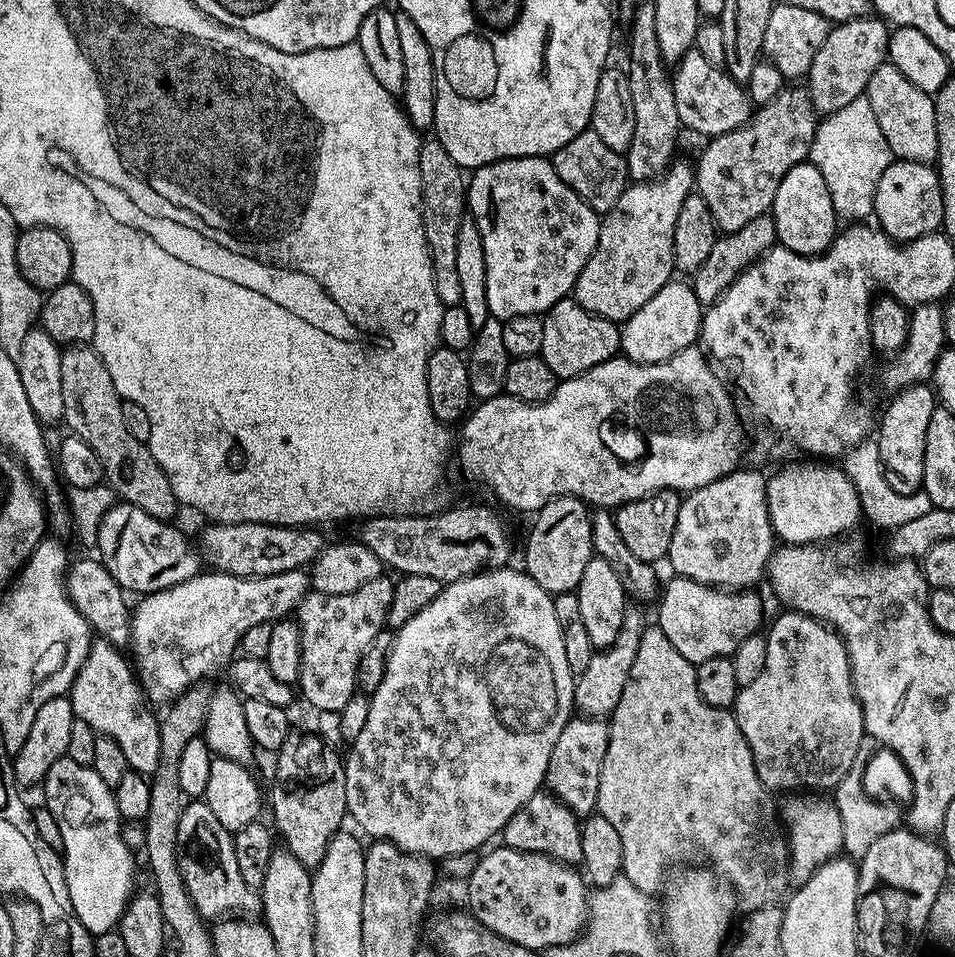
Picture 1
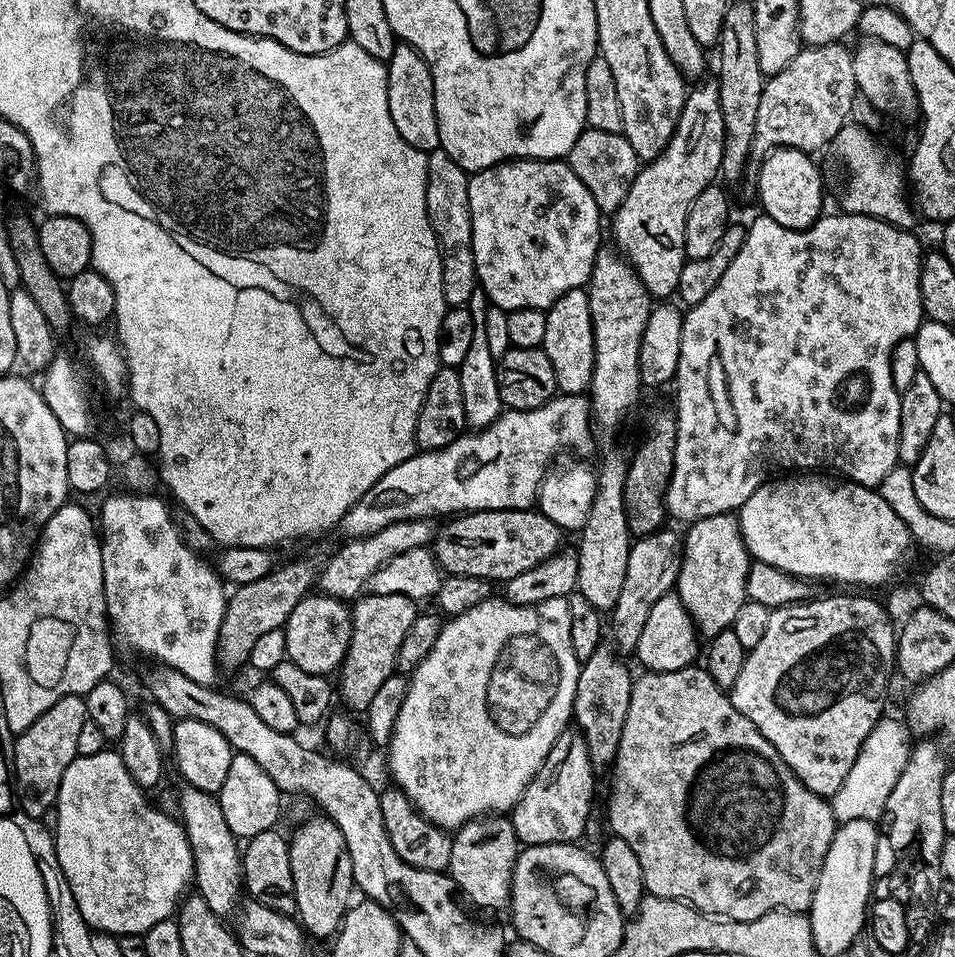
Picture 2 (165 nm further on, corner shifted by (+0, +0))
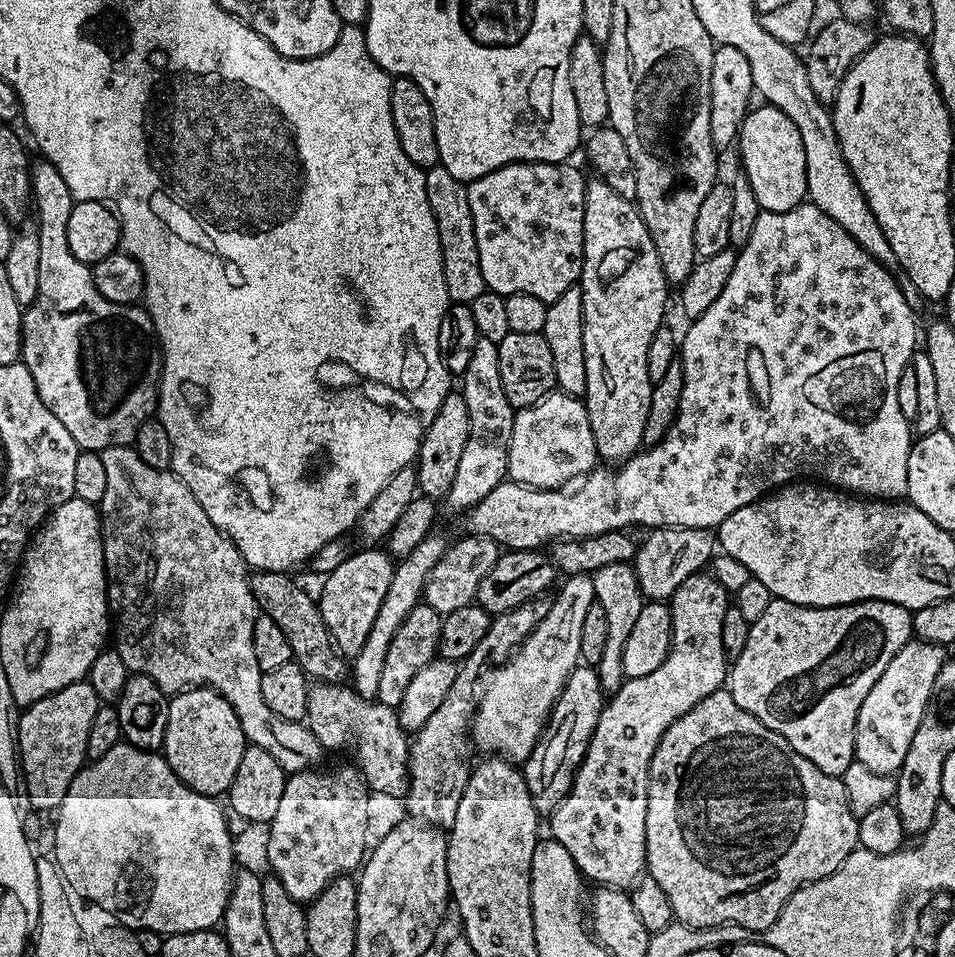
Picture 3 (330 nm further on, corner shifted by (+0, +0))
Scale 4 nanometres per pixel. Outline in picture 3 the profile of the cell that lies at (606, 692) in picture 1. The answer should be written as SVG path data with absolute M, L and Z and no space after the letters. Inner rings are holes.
M653 528L636 549L634 567L638 586L649 601L664 602L674 595L686 578L697 575L713 559L718 540L711 528Z

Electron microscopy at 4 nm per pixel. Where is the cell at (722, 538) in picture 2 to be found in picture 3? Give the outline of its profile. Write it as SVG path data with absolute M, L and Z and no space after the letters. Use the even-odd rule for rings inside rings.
M697 574L686 578L670 598L672 610L672 645L666 662L642 678L625 679L617 692L611 693L598 718L598 726L590 738L590 746L582 758L571 790L550 813L551 839L566 846L570 858L593 885L628 890L641 879L646 858L646 808L648 806L648 779L650 762L658 750L660 739L678 718L710 694L725 687L730 672L730 661L722 646L722 618L730 606L730 593L711 574Z

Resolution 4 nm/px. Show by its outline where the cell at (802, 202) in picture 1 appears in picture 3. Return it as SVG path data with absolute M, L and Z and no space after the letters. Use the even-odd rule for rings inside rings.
M774 106L753 107L740 124L738 147L740 156L744 159L742 175L748 180L750 190L754 190L754 198L758 198L761 209L765 212L788 212L791 208L798 207L807 197L806 186L806 150L802 150L802 134L798 134L798 126L782 114Z

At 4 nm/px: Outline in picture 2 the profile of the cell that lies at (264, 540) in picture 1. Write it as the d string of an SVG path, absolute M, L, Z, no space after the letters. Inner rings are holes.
M557 394L551 400L545 402L542 406L538 406L534 410L518 410L510 408L501 411L500 417L496 419L490 426L479 430L465 431L454 442L450 442L450 446L444 446L433 452L423 450L417 451L410 458L406 458L406 462L398 462L398 466L394 466L390 470L386 470L386 474L382 474L382 478L378 478L378 482L374 482L374 486L370 486L370 490L366 490L366 494L362 494L362 498L358 498L358 502L354 502L354 506L350 506L350 510L346 510L344 517L340 519L339 527L344 528L345 537L355 538L357 536L369 536L370 534L378 534L378 530L386 530L386 526L394 526L394 522L406 522L407 520L432 520L436 516L446 516L445 518L455 517L457 514L480 512L480 511L514 511L516 509L531 509L537 503L540 494L540 483L543 482L545 476L548 475L553 467L555 458L559 452L564 452L569 448L572 452L588 452L592 448L592 428L593 412L590 407L590 400L587 395L565 396Z

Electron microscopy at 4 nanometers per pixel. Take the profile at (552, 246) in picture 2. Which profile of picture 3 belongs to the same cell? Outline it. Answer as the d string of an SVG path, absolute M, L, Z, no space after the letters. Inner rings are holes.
M517 162L505 164L503 168L496 168L490 174L471 181L468 184L470 198L470 214L474 218L474 238L478 238L478 262L482 266L484 287L489 292L496 292L500 296L514 294L534 294L534 298L542 298L546 305L553 304L566 290L570 290L580 279L580 271L584 265L584 185L586 176L583 176L572 162L559 164L537 164L535 162Z

